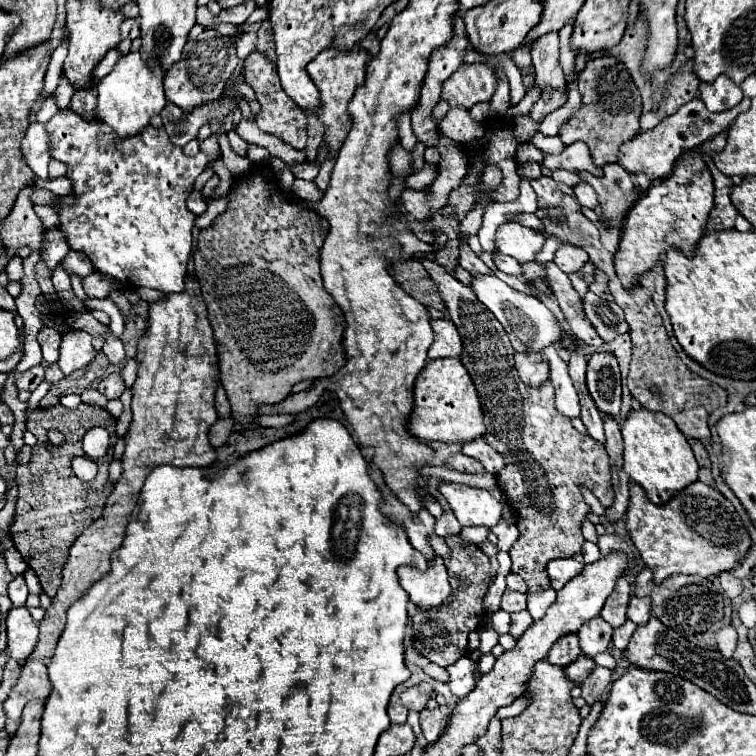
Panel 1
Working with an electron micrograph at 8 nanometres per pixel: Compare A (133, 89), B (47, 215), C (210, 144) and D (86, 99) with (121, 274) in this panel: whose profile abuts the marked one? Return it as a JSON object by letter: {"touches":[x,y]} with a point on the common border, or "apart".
{"A":{"touches":[116,131]},"B":{"touches":[57,214]},"C":{"touches":[207,155]},"D":{"touches":[80,114]}}

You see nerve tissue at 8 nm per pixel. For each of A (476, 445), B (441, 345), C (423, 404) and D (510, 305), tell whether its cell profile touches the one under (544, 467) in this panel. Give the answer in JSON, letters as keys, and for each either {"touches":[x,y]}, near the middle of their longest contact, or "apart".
{"A":{"touches":[498,452]},"B":{"touches":[458,334]},"C":{"touches":[476,392]},"D":{"touches":[494,316]}}

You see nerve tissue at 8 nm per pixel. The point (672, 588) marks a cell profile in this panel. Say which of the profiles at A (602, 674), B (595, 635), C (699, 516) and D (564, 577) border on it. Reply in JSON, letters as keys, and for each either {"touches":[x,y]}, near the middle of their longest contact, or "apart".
{"A":"apart","B":"apart","C":{"touches":[673,574]},"D":"apart"}

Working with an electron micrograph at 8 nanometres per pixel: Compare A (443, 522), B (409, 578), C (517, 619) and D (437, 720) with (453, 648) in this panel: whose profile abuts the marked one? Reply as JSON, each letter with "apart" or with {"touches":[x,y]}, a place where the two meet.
{"A":{"touches":[452,534]},"B":{"touches":[449,583]},"C":"apart","D":"apart"}

